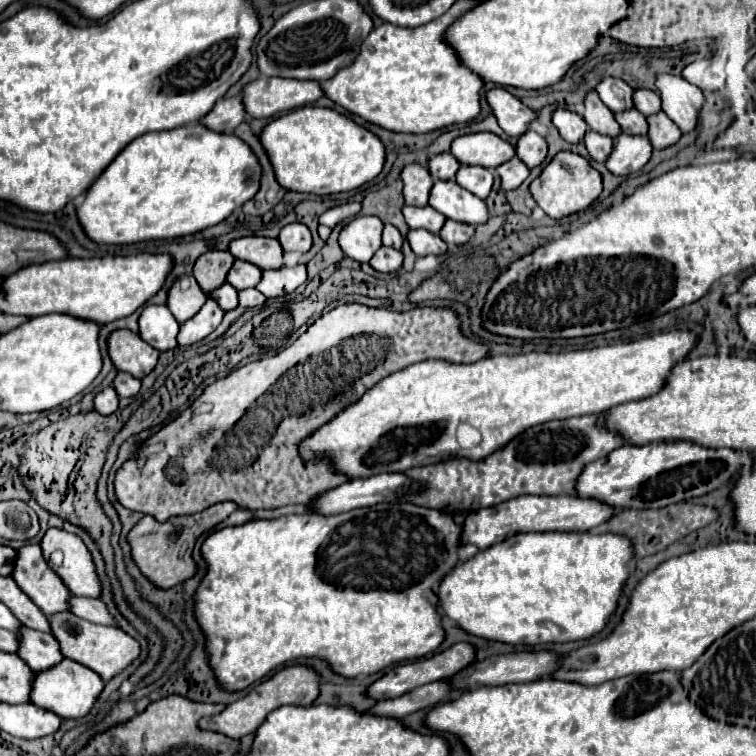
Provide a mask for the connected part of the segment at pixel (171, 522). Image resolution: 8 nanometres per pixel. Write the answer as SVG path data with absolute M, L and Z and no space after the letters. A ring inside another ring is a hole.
M224 501L224 503L212 505L212 507L204 509L202 513L196 513L196 515L172 517L166 523L158 523L154 517L144 515L126 535L126 541L130 545L130 553L132 553L132 561L142 571L142 575L148 581L152 581L154 587L158 587L158 589L176 587L196 573L196 565L192 561L192 549L194 549L196 539L204 531L214 529L218 523L222 523L236 509L238 509L236 503Z

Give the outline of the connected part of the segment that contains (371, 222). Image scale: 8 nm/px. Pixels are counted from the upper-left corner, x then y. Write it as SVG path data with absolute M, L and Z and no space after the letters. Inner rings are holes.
M354 217L338 235L340 249L346 257L368 263L376 249L380 249L382 241L382 223L376 217Z

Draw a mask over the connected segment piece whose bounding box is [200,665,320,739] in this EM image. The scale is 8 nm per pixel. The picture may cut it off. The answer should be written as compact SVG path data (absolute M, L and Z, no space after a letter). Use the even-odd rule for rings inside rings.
M292 665L292 667L284 667L280 671L274 673L274 677L270 677L268 681L262 681L260 685L256 685L246 697L226 705L226 709L214 717L204 717L200 721L200 729L204 731L216 731L222 735L228 735L230 739L240 739L244 735L254 733L262 721L266 719L266 715L282 705L300 705L300 707L308 707L314 703L314 699L318 697L318 685L320 685L320 677L302 665Z

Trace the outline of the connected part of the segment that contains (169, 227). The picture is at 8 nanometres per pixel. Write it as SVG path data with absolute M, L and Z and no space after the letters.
M192 125L192 127L176 127L172 131L160 131L160 133L146 133L138 139L134 139L124 151L120 151L120 155L100 173L100 179L96 179L96 183L92 183L92 187L86 191L86 197L82 201L82 205L76 207L76 215L78 221L84 229L84 233L98 245L130 245L130 243L140 243L140 241L150 241L150 239L174 239L174 237L184 237L184 235L192 235L198 233L206 227L218 225L220 221L224 221L226 217L232 215L234 209L242 207L248 199L252 199L256 195L256 191L260 189L260 165L254 157L254 153L250 151L250 147L240 141L234 135L220 135L214 133L206 127Z

